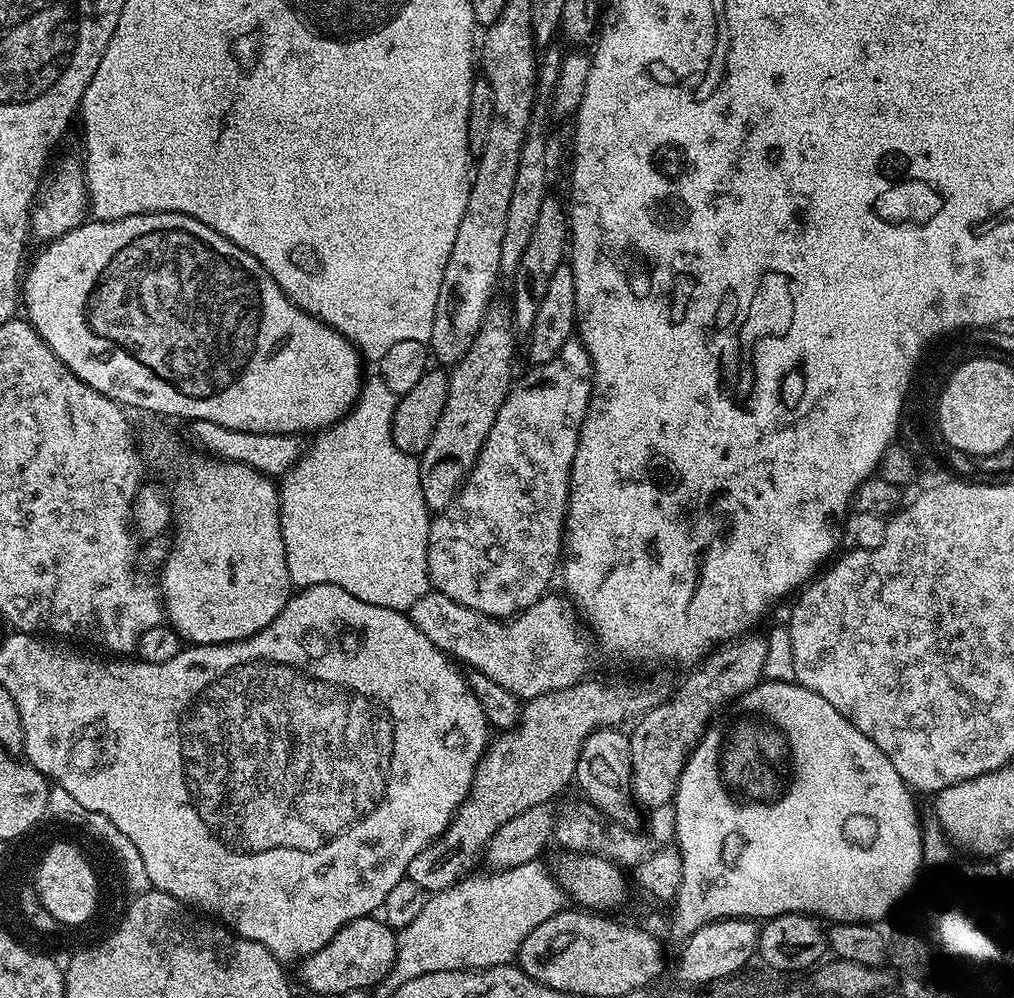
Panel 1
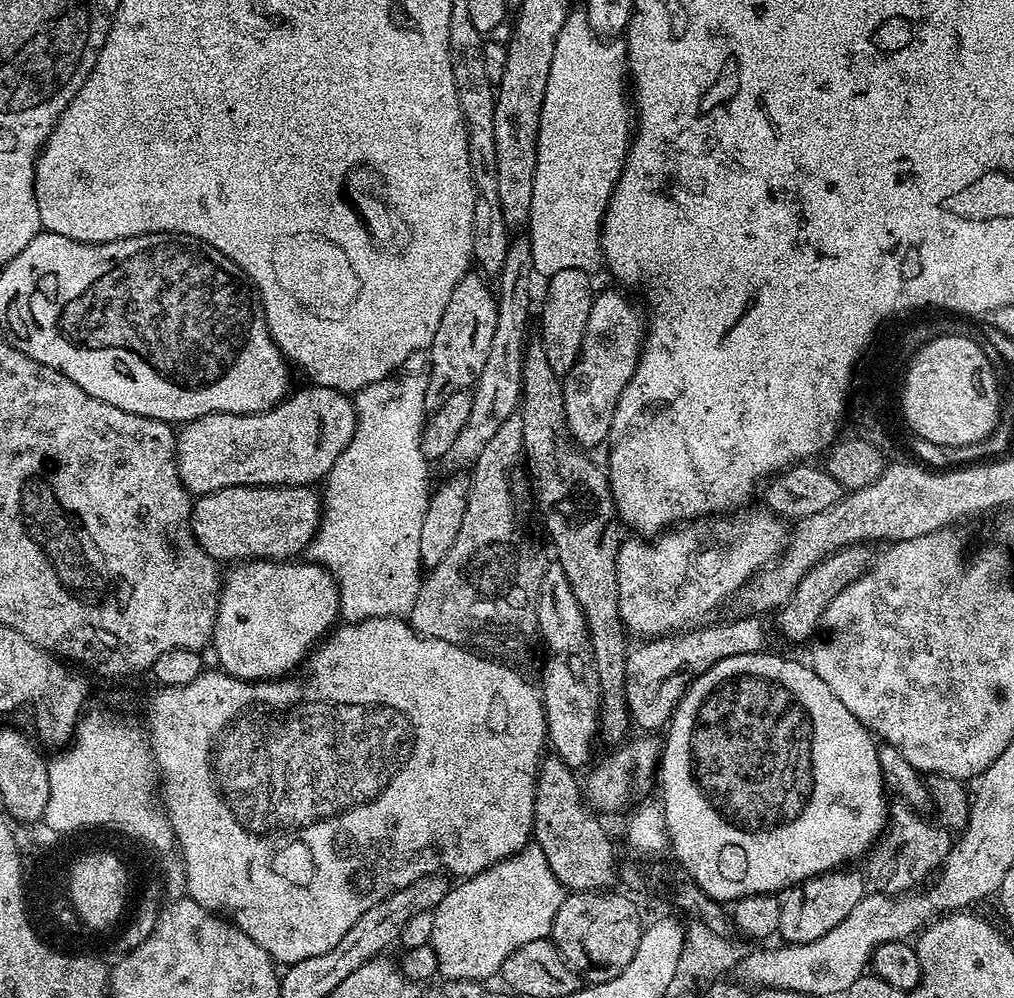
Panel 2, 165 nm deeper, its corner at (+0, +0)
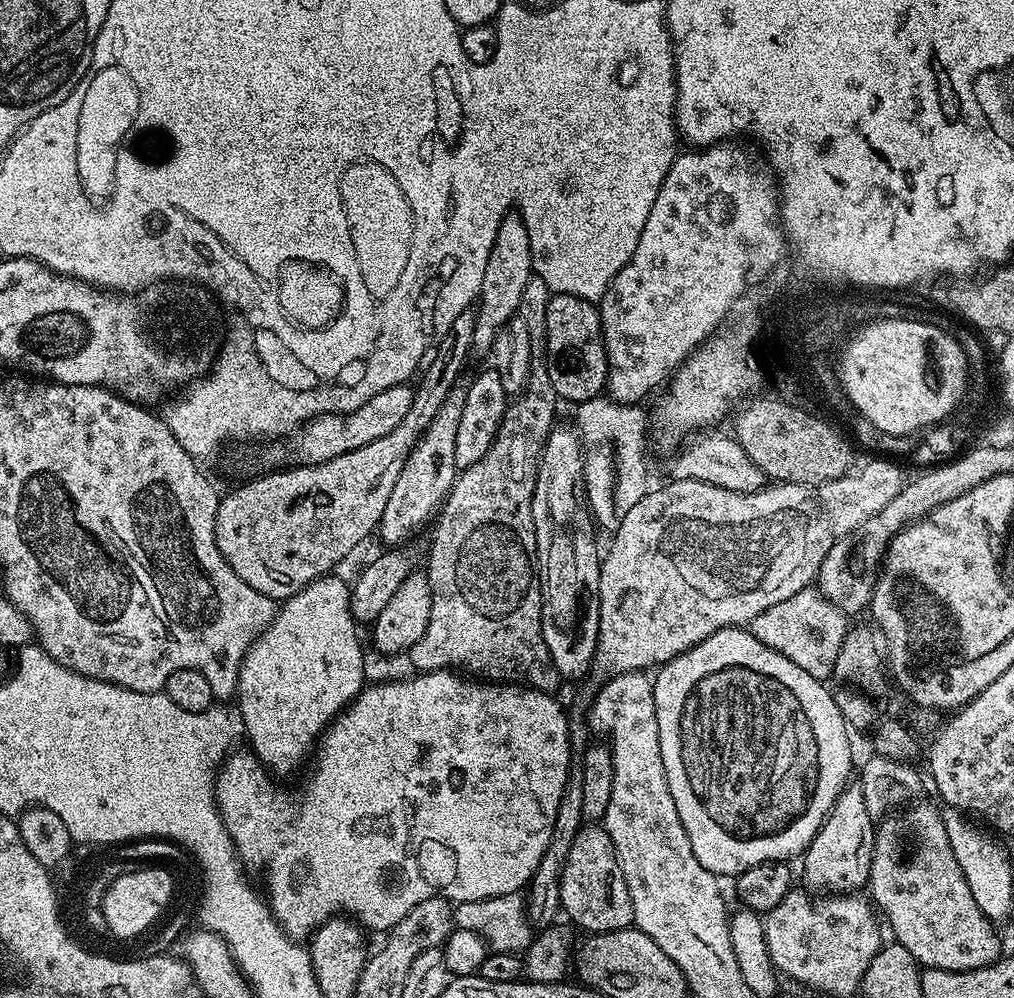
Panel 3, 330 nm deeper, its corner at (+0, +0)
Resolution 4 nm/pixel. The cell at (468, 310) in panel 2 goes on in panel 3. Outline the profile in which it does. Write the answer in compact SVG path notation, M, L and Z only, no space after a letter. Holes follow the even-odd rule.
M457 382L453 385L438 414L434 414L434 422L426 426L414 450L410 450L406 466L402 466L398 482L394 482L394 491L386 502L386 510L382 510L378 537L380 536L384 546L400 546L411 541L408 539L427 522L428 515L430 520L454 486L458 475L454 462L454 442L458 439L458 422L462 422L462 406L466 406L467 393L467 387L463 383Z

